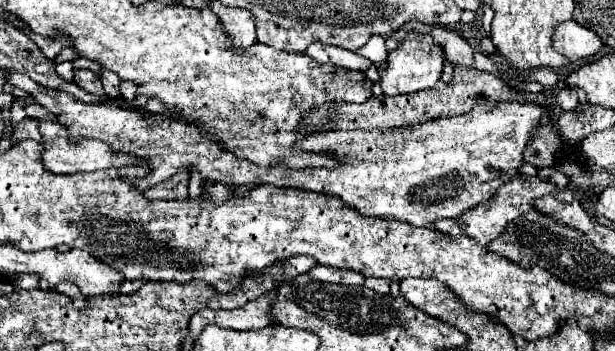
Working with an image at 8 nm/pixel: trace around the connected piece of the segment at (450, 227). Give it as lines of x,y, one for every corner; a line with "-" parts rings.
516,174
512,180
508,180
508,184
500,186
496,190
496,194
484,202
478,204
476,208
470,208
468,212
462,212
456,218
448,218
448,220
436,220
436,224
432,224
434,230
440,230
448,236
458,236
458,234
466,234
470,238
474,238
480,246
486,246
494,240
494,236
500,236
500,232
504,232
504,228
516,220
520,214
530,212
532,210
532,200
546,196
546,194
554,194
558,188
540,180
538,176
524,176
524,174

